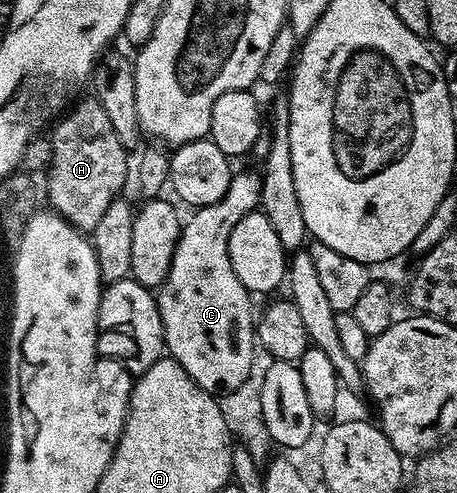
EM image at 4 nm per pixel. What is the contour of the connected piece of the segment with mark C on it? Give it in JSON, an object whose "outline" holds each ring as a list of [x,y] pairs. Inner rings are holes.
{"outline":[[[224,191],[224,195],[216,203],[211,205],[200,205],[193,210],[194,213],[190,218],[185,218],[182,234],[178,236],[176,243],[176,251],[172,255],[172,267],[168,271],[165,281],[162,282],[160,288],[156,293],[156,300],[158,303],[158,310],[160,311],[160,319],[164,323],[164,335],[166,336],[166,347],[169,356],[173,357],[175,361],[180,363],[180,367],[184,367],[184,371],[188,371],[188,375],[207,393],[215,395],[223,395],[236,391],[244,379],[248,377],[249,368],[252,367],[252,347],[256,342],[256,317],[255,314],[250,314],[250,300],[252,294],[250,290],[244,287],[244,283],[240,283],[240,279],[236,275],[236,271],[232,271],[232,259],[228,255],[228,243],[232,235],[232,227],[236,227],[236,223],[240,223],[240,219],[232,209],[232,193]]]}

